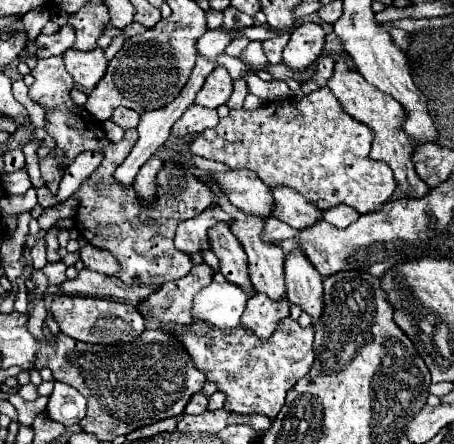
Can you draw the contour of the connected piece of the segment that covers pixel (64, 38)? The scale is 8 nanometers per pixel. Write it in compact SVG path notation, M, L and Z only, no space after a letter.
M68 24L52 36L38 36L38 58L50 58L50 56L58 56L62 54L66 48L70 48L74 44L74 28L70 28Z

